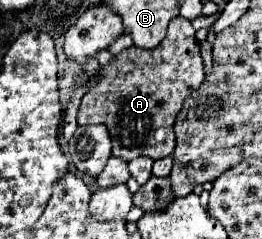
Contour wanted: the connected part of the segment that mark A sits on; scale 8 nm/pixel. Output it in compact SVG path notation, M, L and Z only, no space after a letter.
M184 17L172 19L168 33L164 41L156 49L140 49L140 47L130 47L122 51L114 61L104 67L100 75L100 83L92 89L86 91L80 103L78 111L78 125L106 125L108 133L112 137L112 155L132 161L136 157L150 157L150 159L162 159L172 155L176 139L174 139L174 121L176 115L182 109L184 99L200 87L204 79L204 67L202 67L202 57L200 57L200 43L194 37L194 27L190 21L184 21Z

